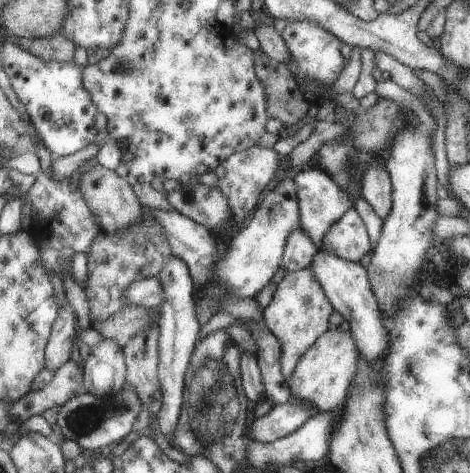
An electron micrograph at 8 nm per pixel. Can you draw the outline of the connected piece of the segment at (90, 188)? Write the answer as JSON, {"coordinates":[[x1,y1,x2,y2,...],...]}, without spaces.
{"coordinates":[[92,158,95,164,90,165,81,173,79,187,84,194,86,203,95,213,102,229,107,234,119,234,119,231,129,230,129,227,139,220,143,212,143,206,138,201,134,190,125,178,118,176,116,170,110,170,102,166,96,159]]}

